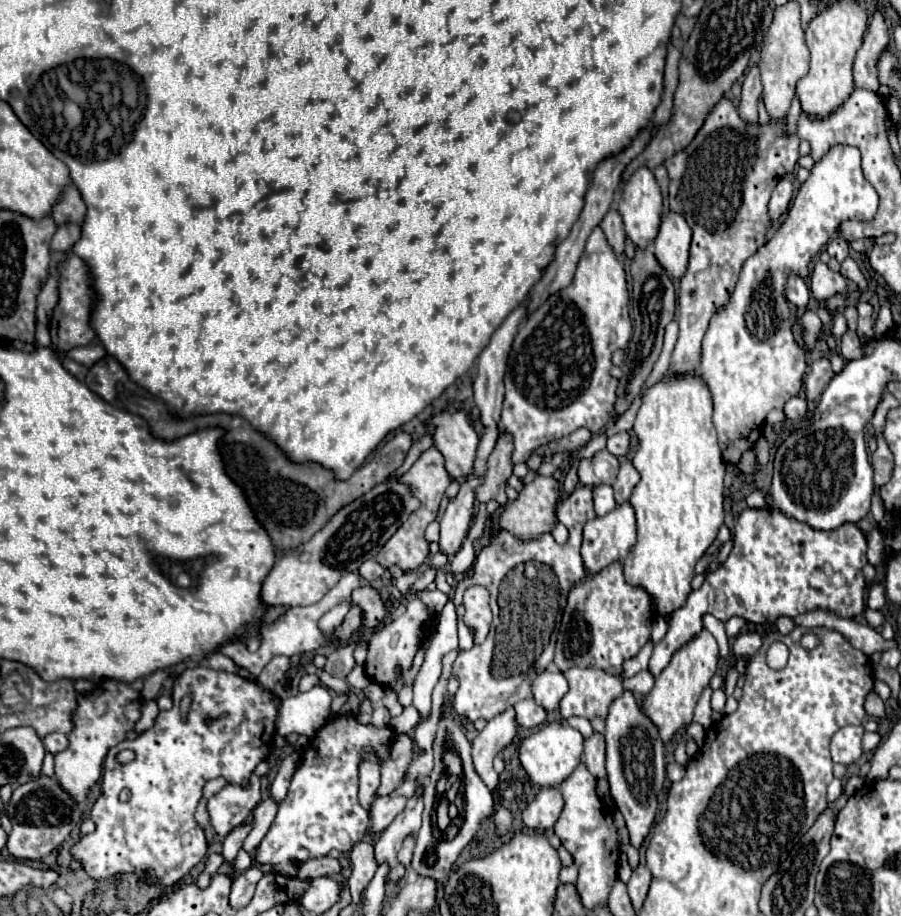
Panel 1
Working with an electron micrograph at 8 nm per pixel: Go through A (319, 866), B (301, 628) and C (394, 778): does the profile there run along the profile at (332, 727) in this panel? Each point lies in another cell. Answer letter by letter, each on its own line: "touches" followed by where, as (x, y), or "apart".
A: touches (307, 860)
B: apart
C: touches (390, 751)

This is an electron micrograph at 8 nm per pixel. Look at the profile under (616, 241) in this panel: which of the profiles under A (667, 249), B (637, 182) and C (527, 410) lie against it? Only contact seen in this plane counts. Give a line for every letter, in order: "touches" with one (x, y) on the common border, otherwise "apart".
A: apart
B: touches (622, 221)
C: touches (608, 243)

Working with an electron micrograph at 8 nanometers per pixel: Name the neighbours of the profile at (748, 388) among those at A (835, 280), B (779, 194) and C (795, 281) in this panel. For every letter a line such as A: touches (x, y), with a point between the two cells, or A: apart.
A: touches (811, 266)
B: touches (789, 208)
C: touches (784, 291)

